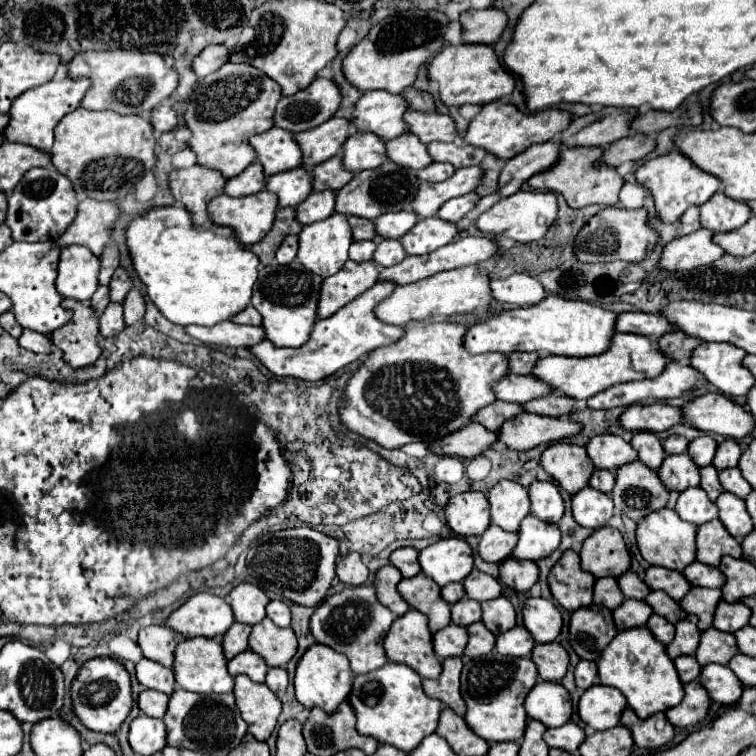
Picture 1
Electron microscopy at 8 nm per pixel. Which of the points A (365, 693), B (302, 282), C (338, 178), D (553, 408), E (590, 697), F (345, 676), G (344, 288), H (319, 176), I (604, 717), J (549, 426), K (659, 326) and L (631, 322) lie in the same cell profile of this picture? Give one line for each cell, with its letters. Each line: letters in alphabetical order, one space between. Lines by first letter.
A
B
C H
D
E I
F
G
J
K L

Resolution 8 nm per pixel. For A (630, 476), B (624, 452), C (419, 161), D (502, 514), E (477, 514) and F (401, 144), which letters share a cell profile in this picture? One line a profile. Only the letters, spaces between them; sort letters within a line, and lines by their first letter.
A
B
C F
D
E

